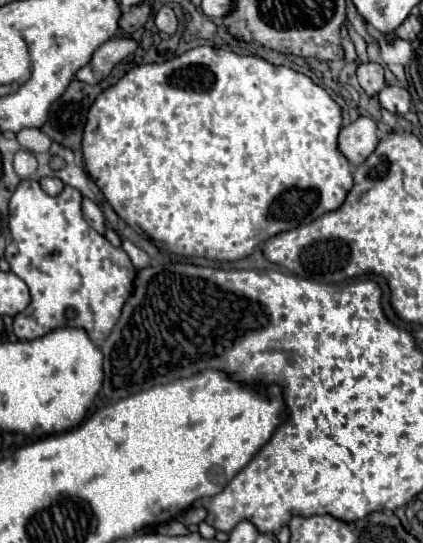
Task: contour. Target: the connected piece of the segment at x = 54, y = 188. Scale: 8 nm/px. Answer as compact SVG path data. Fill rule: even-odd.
M43 177L41 181L41 187L43 187L43 191L45 193L49 193L49 195L59 195L61 191L63 191L63 181L61 179L51 179L51 177Z

